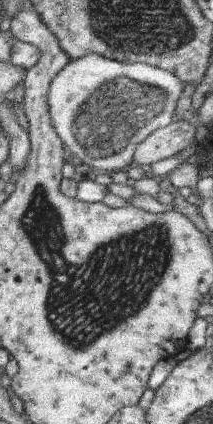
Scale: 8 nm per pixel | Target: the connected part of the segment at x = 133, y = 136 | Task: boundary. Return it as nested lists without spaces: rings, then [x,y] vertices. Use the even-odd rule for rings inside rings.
[[[89,54],[88,56],[77,58],[76,60],[71,59],[71,63],[56,77],[50,91],[50,109],[54,124],[63,141],[65,141],[68,148],[72,150],[75,157],[81,157],[81,159],[85,161],[85,166],[89,171],[95,174],[121,173],[121,169],[129,169],[129,165],[133,165],[133,161],[136,161],[137,148],[141,143],[144,143],[144,141],[159,128],[164,128],[173,123],[175,111],[177,111],[179,101],[181,101],[181,97],[183,97],[183,93],[185,93],[186,85],[187,83],[183,82],[175,74],[171,74],[169,70],[164,70],[163,68],[152,66],[151,64],[144,64],[143,62],[131,64],[129,62],[122,62],[121,60],[102,56],[101,54]]]

